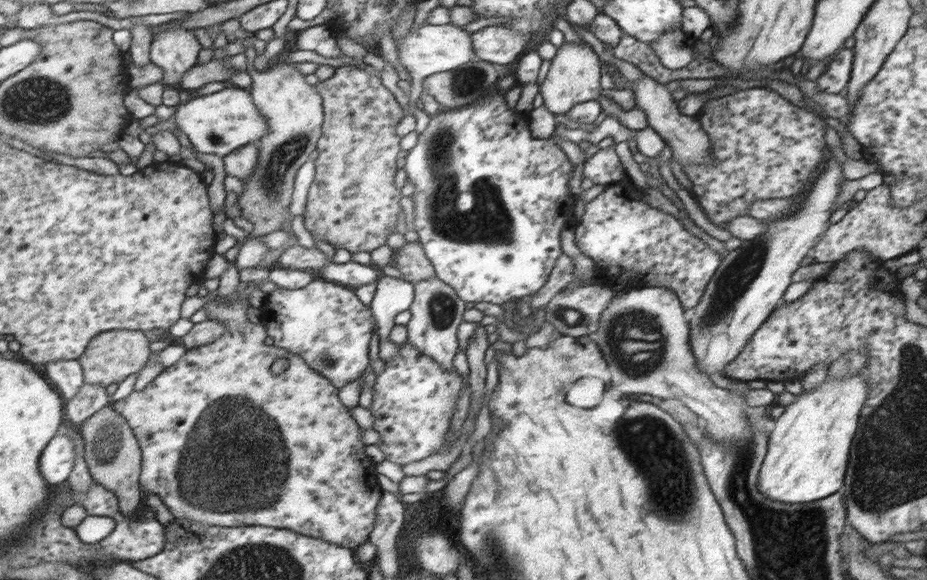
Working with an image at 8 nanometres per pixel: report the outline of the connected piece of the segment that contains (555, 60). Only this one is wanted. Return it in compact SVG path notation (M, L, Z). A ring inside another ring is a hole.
M563 41L556 47L555 56L550 60L544 80L538 86L542 105L551 114L565 114L574 105L588 100L596 100L599 94L599 58L587 43L575 44Z

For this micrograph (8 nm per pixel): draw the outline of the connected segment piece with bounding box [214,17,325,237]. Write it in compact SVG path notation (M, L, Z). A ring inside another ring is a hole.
M240 17L226 20L214 26L214 29L215 32L221 32L226 35L228 41L242 43L244 45L243 53L247 56L247 70L245 71L249 72L249 76L253 78L253 84L251 84L249 93L253 96L253 104L260 109L260 113L268 122L267 134L261 140L257 141L258 148L261 150L259 152L259 157L261 157L259 166L257 166L255 174L249 180L244 180L245 190L243 190L243 194L237 201L240 210L243 210L243 216L247 218L247 222L251 220L251 223L253 222L255 224L253 236L259 237L263 236L263 234L271 234L271 232L282 230L283 224L285 224L283 221L293 218L291 204L294 201L295 182L299 168L314 158L318 150L318 140L324 131L324 100L321 93L316 89L316 85L308 84L307 80L305 80L305 75L295 69L293 65L295 62L279 62L279 64L268 66L262 72L255 70L253 61L256 51L252 43L248 41L253 38L254 33L246 31L242 27Z

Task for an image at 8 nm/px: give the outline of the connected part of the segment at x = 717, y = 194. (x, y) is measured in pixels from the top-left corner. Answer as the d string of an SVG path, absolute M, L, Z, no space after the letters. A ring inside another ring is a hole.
M752 87L707 100L695 118L700 122L700 127L706 132L709 144L711 144L709 147L711 161L703 165L683 165L682 171L692 184L692 189L689 190L691 196L701 207L705 218L718 228L725 228L725 223L729 220L745 215L747 207L754 200L795 198L795 194L809 190L815 182L813 174L817 172L817 168L821 166L825 158L823 126L827 125L823 124L817 116L813 116L811 112L803 110L803 107L791 106L785 98L781 98L777 92L768 88Z

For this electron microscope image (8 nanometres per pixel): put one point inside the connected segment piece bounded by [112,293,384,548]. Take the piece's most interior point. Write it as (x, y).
(298, 454)

